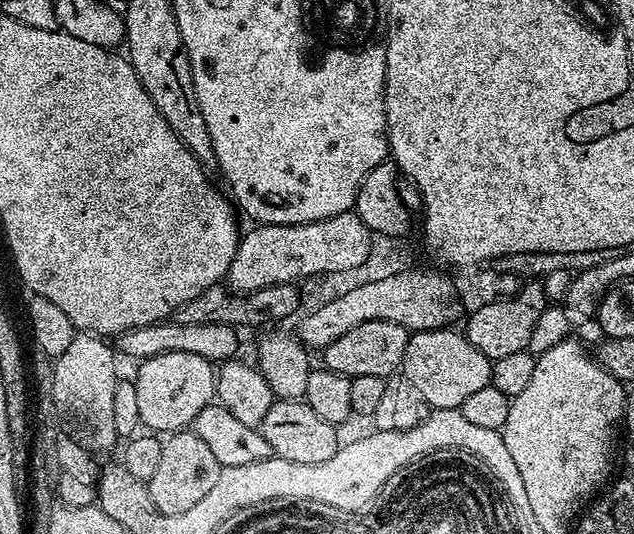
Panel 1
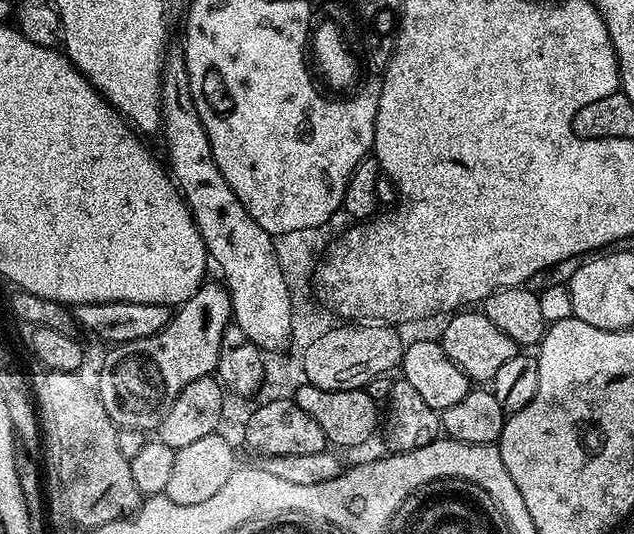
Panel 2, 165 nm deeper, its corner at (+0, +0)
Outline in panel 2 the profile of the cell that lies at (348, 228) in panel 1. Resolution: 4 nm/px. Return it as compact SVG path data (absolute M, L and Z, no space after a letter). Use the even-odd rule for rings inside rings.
M205 282L200 289L173 311L172 321L150 338L126 342L107 349L100 381L94 387L117 429L132 429L148 434L159 429L170 406L194 382L216 371L218 350L232 319L232 294L223 283Z

